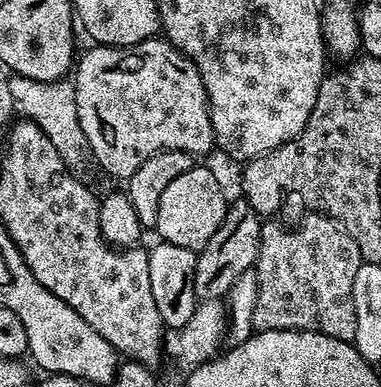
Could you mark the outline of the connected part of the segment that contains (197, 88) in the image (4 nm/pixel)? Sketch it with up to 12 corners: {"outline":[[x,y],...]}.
{"outline":[[163,37],[74,67],[87,150],[126,181],[216,138],[202,77]]}

